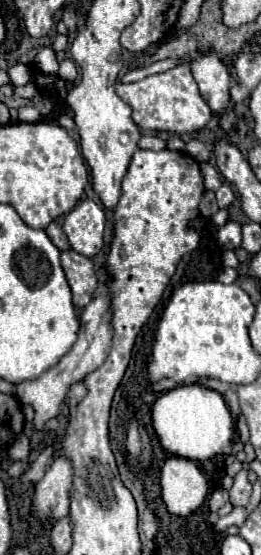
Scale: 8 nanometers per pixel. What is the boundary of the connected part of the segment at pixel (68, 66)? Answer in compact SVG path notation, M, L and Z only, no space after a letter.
M61 59L59 63L59 77L65 81L73 81L77 77L77 65L71 59Z

